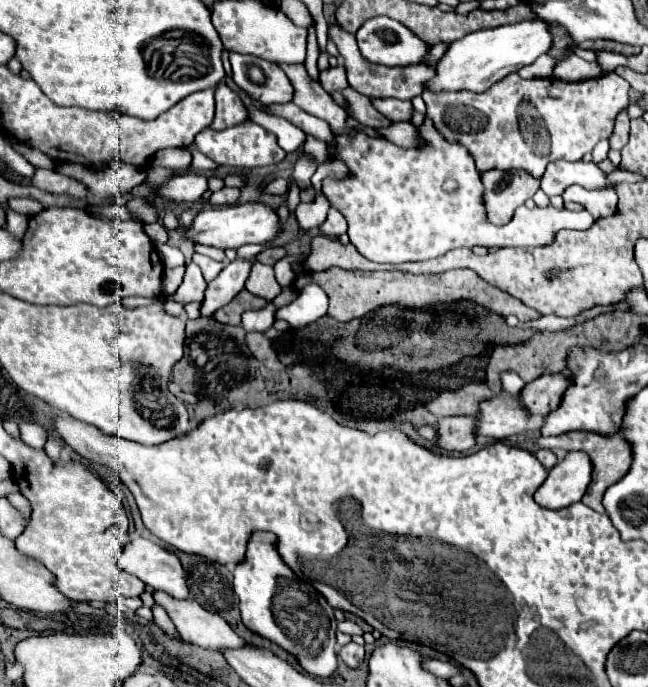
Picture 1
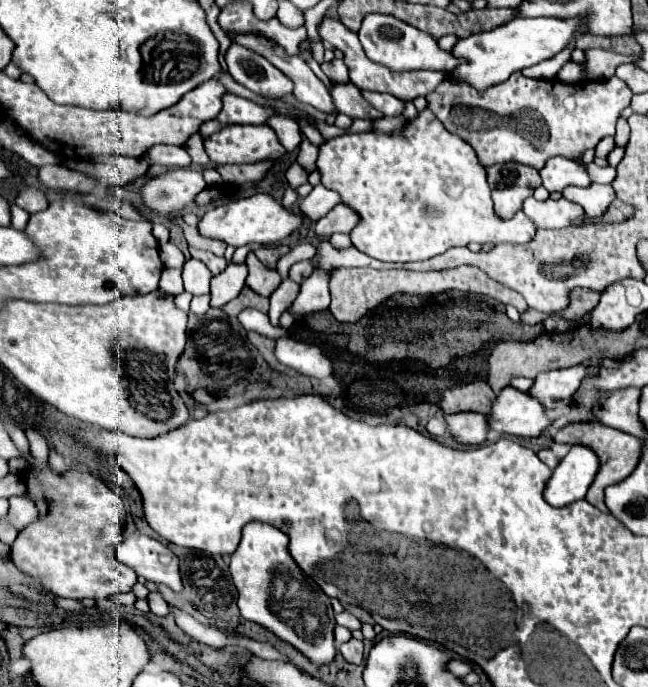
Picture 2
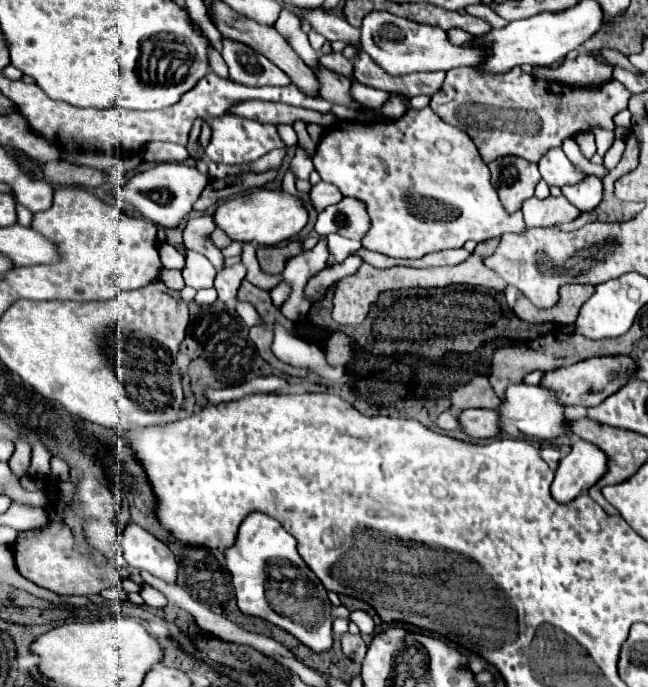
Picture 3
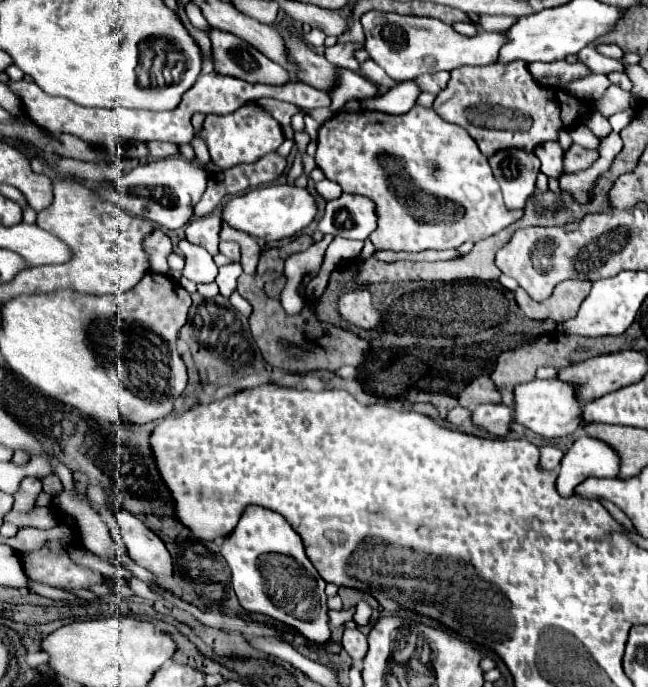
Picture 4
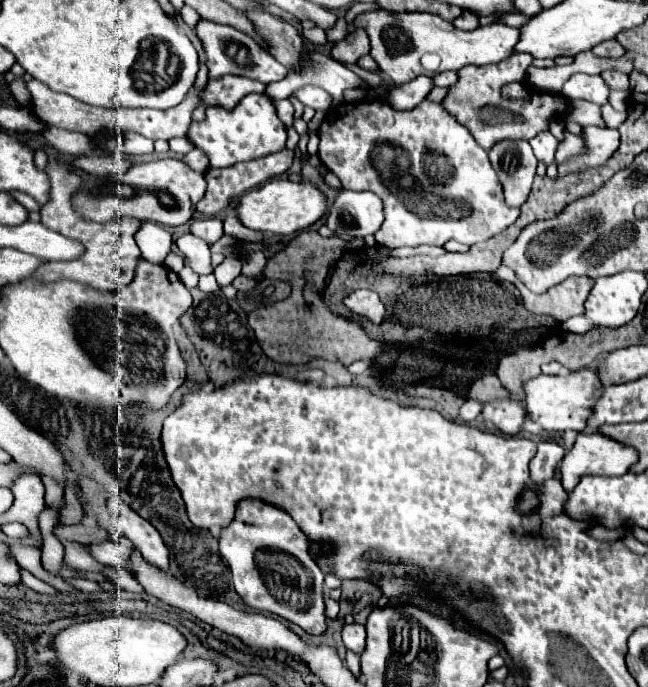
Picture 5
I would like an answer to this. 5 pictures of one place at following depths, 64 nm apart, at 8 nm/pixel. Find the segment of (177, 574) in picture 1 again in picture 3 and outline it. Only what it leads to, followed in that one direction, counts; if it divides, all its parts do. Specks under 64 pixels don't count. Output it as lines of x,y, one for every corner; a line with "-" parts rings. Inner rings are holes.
128,524
122,532
120,546
124,550
124,558
132,568
146,570
164,582
176,582
176,560
170,548
154,538
150,532
140,528
138,524

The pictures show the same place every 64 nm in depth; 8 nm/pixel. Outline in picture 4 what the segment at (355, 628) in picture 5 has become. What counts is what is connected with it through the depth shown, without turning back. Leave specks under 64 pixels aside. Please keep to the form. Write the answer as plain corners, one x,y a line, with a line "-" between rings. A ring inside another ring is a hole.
346,628
346,630
344,630
344,636
342,636
342,648
350,654
352,662
354,662
356,666
360,666
360,664
362,664
362,658
366,656
366,650
368,650
366,636
364,636
358,628
354,628
354,630

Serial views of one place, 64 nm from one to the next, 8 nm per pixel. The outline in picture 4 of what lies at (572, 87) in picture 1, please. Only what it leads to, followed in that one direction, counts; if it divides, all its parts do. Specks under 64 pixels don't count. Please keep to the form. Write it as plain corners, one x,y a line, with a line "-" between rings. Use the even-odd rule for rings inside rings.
522,60
512,64
490,64
490,66
462,66
452,70
452,78
434,102
434,110
448,122
454,122
470,132
478,148
492,156
502,148
524,148
534,150
536,144
546,140
558,140
558,130
576,124
590,108
600,110
606,118
620,110
628,110
632,94
618,86
610,86
594,106
590,102
578,102
564,88
550,88
534,82

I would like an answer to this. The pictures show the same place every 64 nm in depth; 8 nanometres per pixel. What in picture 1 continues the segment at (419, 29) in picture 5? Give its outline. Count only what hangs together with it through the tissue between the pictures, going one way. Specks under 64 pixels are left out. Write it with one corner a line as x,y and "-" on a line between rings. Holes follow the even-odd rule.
376,16
366,20
360,30
356,32
358,38
358,46
362,56
368,62
374,64
382,64
382,66
410,66
410,64
424,64
428,52
430,52
430,44
426,44
424,40
420,40
418,36
412,36
412,30
408,30
404,24
388,18
388,16

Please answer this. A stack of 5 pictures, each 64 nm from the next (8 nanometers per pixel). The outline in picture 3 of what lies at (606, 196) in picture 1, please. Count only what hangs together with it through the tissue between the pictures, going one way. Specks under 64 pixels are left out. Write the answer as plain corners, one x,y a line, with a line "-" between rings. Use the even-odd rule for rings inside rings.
584,176
578,184
566,184
561,192
580,210
594,210
602,202
602,182
596,176

